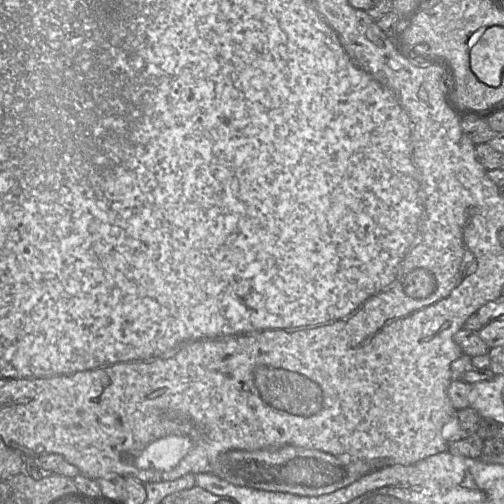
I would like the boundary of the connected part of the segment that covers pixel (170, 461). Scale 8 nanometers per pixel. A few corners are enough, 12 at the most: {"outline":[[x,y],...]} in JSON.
{"outline":[[168,435],[148,446],[140,468],[175,468],[193,446]]}

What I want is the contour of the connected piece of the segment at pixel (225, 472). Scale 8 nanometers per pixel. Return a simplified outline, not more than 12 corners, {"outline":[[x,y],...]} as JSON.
{"outline":[[285,445],[225,452],[237,486],[321,496],[390,465]]}

